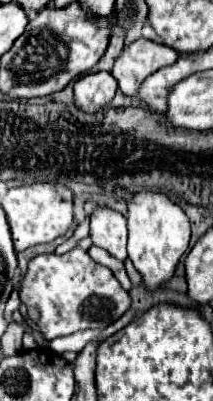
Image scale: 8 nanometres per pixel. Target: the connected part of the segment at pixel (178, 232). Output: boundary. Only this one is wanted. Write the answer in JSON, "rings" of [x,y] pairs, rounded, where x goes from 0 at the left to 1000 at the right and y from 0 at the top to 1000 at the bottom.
{"rings":[[[667,476],[601,506],[601,641],[667,686],[667,711],[704,726],[779,711],[817,681],[845,641],[892,606],[892,551],[873,531],[761,481]]]}

